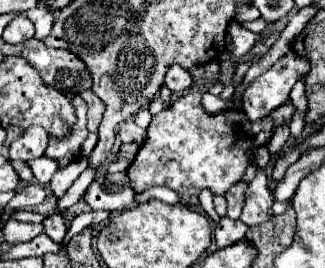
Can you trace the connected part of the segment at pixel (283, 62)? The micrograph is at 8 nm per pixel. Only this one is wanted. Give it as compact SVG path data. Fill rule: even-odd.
M289 51L269 71L259 75L243 93L243 111L247 119L259 121L289 101L289 91L309 71L307 59Z

